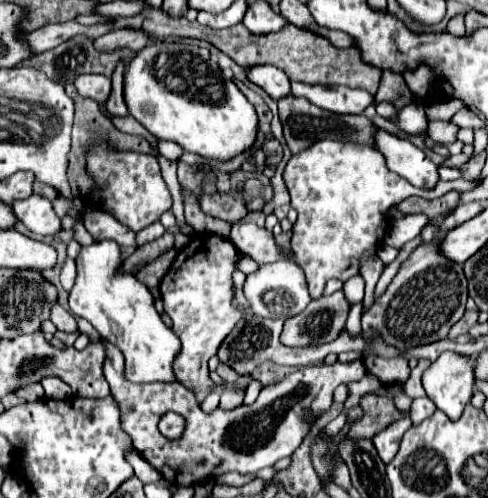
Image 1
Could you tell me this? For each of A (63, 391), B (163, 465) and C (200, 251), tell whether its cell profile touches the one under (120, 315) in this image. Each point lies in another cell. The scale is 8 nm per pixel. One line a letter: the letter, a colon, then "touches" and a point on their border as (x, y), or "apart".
A: apart
B: touches (124, 365)
C: touches (177, 352)

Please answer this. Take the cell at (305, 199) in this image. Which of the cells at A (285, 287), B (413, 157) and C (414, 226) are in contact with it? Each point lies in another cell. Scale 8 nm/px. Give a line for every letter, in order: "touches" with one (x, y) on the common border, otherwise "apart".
A: touches (304, 276)
B: touches (400, 175)
C: touches (386, 230)

